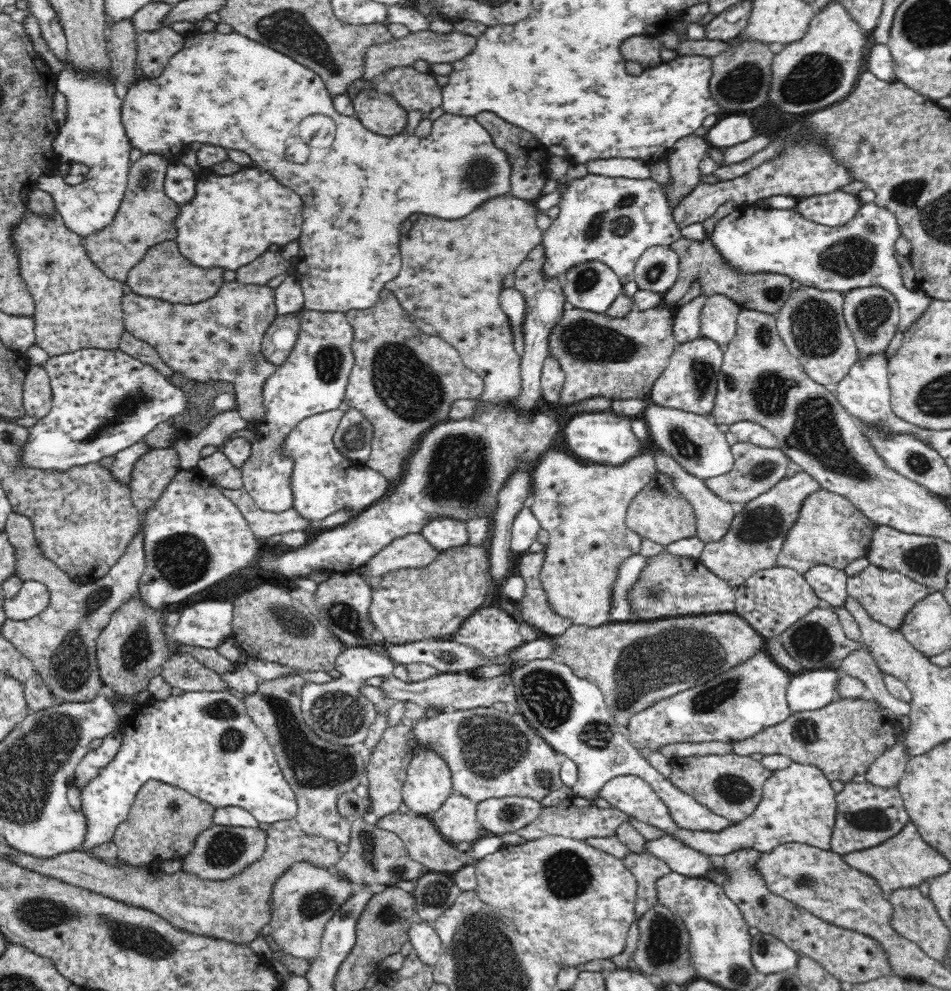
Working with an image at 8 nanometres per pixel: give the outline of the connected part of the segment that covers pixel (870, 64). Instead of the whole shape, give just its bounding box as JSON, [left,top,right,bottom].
[860,37,900,83]

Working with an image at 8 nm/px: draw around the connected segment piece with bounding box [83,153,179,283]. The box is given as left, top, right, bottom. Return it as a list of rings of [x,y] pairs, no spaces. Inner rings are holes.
[[[158,153],[142,155],[137,161],[133,162],[129,168],[125,195],[120,208],[117,210],[115,221],[102,230],[83,238],[84,248],[86,249],[88,258],[91,258],[94,266],[100,269],[108,278],[113,278],[124,283],[128,272],[144,258],[144,254],[146,254],[150,246],[176,238],[174,218],[178,214],[179,204],[174,202],[165,193],[163,187],[168,165],[169,160],[163,154]]]

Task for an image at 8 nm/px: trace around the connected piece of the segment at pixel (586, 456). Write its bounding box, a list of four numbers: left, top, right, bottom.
[564,410,646,466]

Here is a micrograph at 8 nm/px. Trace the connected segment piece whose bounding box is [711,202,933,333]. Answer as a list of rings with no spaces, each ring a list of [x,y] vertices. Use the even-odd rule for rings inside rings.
[[[875,202],[864,203],[856,216],[842,226],[816,224],[796,213],[796,208],[760,209],[740,205],[723,213],[711,239],[721,256],[740,272],[788,275],[807,287],[846,293],[858,288],[880,287],[896,297],[899,332],[909,331],[933,298],[919,287],[908,289],[900,275],[896,240],[903,236],[896,215]]]

